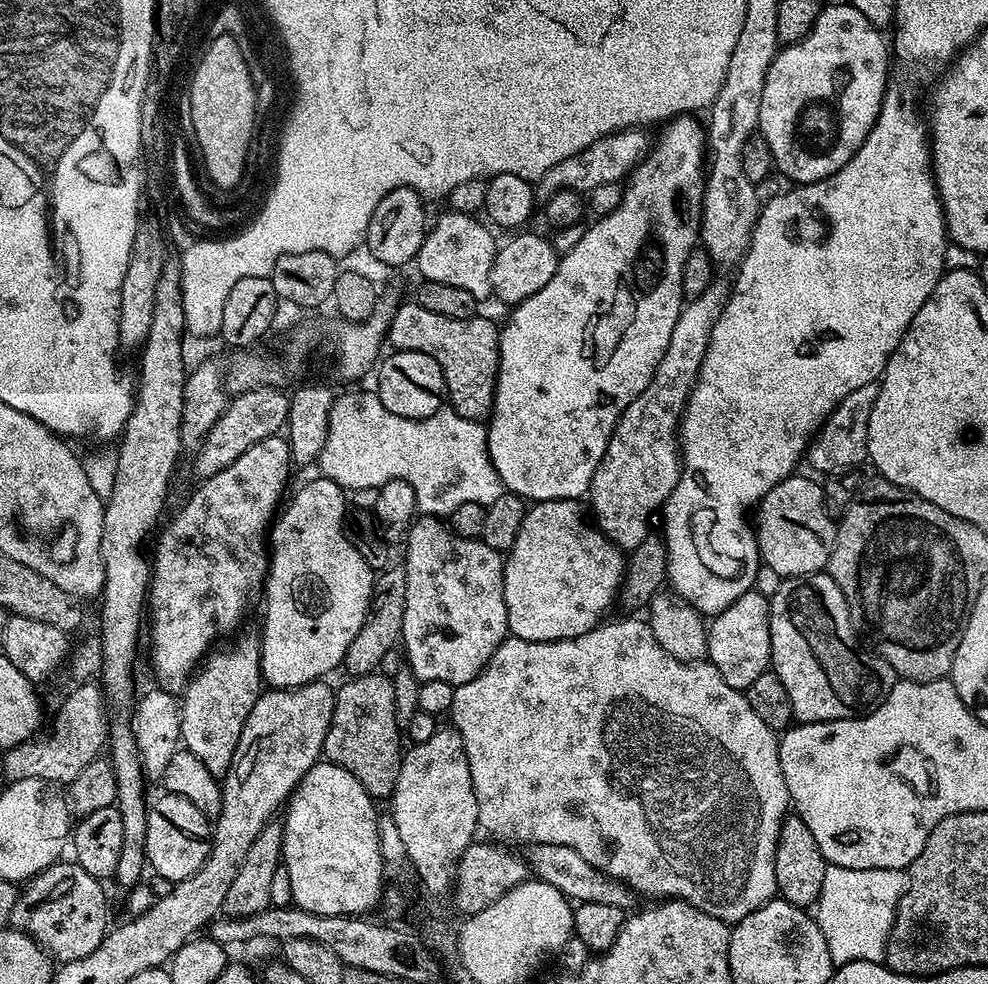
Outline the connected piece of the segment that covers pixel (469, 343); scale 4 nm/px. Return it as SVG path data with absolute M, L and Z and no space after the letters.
M414 302L404 304L392 312L392 321L388 324L387 343L393 349L402 352L421 352L430 354L438 366L442 366L446 400L450 407L462 414L462 418L483 421L492 411L492 397L496 394L496 375L500 369L500 328L483 314L477 314L468 320L446 318L443 314L433 314L430 310L422 310Z

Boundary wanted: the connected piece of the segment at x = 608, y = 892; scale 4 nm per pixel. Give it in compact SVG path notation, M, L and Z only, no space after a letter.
M538 842L537 844L525 843L522 855L528 864L529 873L543 884L554 886L558 891L567 896L569 901L585 904L586 902L606 902L606 906L618 906L625 910L637 907L637 893L633 892L626 884L612 879L604 872L598 871L578 850L570 846L558 846L554 842Z

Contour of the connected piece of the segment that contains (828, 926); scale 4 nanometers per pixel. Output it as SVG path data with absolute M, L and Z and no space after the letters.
M828 864L826 878L822 878L820 898L814 908L814 919L820 925L830 950L833 965L839 966L850 962L881 963L888 945L888 935L896 920L896 908L906 887L906 876L899 868L875 868L874 870L850 870L837 864Z

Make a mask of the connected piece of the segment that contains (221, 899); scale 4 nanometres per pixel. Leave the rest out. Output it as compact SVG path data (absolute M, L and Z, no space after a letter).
M317 682L314 684L303 684L300 688L282 688L279 690L265 691L258 698L258 702L254 702L254 710L250 710L250 714L246 718L246 726L242 726L242 734L238 738L238 746L234 750L234 758L228 773L222 777L222 791L224 797L222 798L222 810L219 816L214 820L214 831L212 833L212 849L206 858L206 862L201 866L194 875L188 880L183 880L181 884L175 885L164 897L162 895L155 901L155 904L149 909L152 916L156 916L156 920L152 920L152 932L164 932L164 928L168 928L168 932L176 932L176 944L179 948L184 945L187 940L193 939L197 935L196 932L200 927L202 929L212 923L216 917L221 915L224 903L226 902L226 890L230 890L230 882L234 882L234 874L238 874L238 866L242 866L242 858L246 858L246 850L250 850L251 844L254 843L254 838L258 838L258 834L263 828L273 819L272 816L276 811L281 811L282 805L291 797L296 790L296 785L300 783L300 779L321 759L324 750L324 739L330 730L330 722L334 714L334 702L336 701L336 693L330 687L327 688L327 683Z

